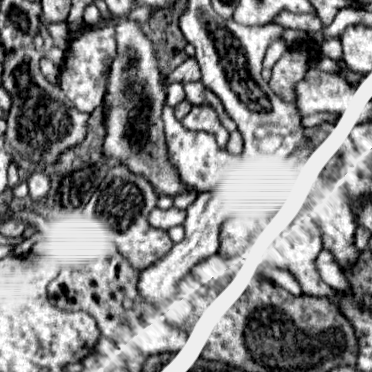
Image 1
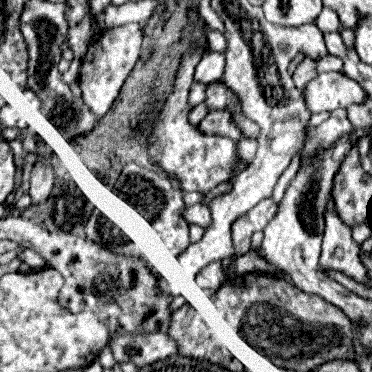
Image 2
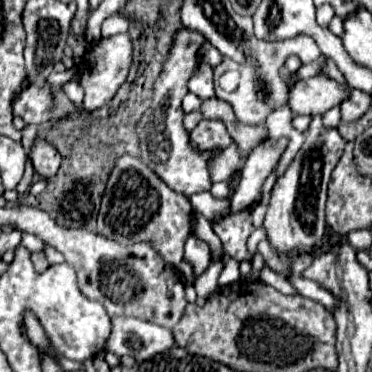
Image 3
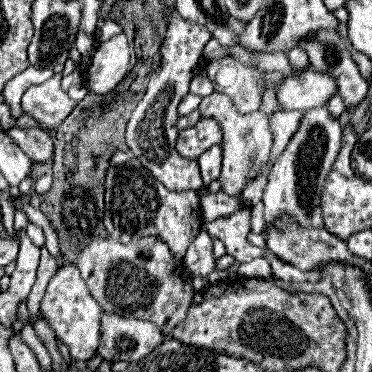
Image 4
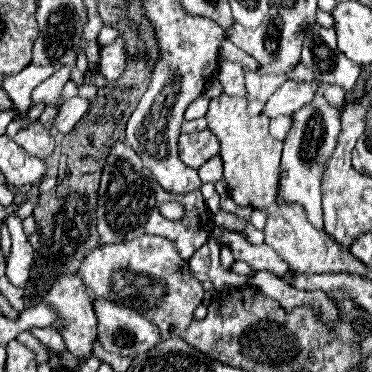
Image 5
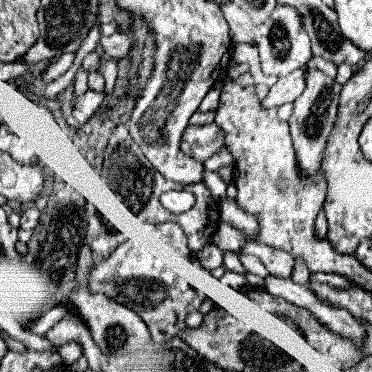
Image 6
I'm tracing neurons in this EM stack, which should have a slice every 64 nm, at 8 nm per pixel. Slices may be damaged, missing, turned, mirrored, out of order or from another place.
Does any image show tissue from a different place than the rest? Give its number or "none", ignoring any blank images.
none

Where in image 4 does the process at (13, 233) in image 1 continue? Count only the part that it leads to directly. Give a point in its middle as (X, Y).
(2, 253)

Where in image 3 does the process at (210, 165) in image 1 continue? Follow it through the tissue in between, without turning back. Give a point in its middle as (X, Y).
(165, 146)

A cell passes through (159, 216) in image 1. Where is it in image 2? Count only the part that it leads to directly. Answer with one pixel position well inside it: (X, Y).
(198, 215)

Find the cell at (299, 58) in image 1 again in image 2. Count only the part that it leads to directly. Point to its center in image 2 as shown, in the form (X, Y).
(305, 72)

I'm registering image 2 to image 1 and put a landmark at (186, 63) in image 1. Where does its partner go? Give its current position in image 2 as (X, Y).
(209, 55)

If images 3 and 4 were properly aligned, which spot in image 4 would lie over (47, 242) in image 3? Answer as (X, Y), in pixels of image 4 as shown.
(54, 244)

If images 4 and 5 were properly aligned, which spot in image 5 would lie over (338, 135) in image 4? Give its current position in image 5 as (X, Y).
(339, 132)

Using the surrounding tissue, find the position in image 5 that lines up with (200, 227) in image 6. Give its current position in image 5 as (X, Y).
(198, 234)

